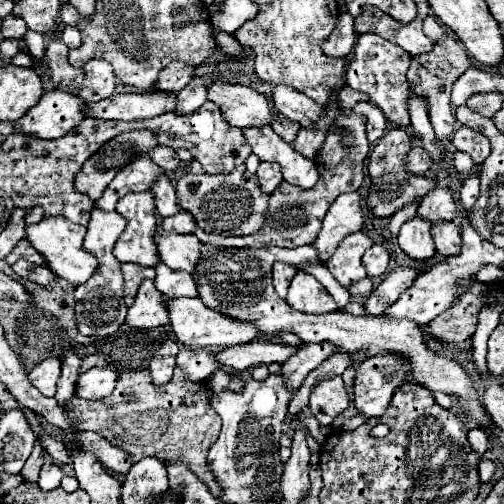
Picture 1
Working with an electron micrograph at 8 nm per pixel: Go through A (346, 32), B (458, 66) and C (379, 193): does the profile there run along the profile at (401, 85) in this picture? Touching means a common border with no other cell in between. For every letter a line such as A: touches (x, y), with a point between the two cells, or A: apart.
A: touches (355, 46)
B: touches (407, 73)
C: touches (396, 126)

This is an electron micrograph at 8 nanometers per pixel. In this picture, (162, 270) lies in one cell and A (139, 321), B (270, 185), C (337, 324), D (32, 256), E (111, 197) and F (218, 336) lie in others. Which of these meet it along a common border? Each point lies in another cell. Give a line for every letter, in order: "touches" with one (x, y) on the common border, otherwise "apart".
A: touches (158, 289)
B: apart
C: touches (196, 285)
D: apart
E: apart
F: touches (182, 296)

